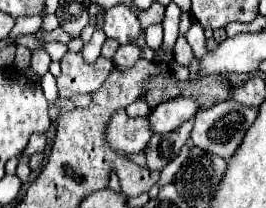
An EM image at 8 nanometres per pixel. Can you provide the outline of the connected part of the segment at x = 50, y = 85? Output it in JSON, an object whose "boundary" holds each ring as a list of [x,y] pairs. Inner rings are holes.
{"boundary":[[[50,73],[42,76],[42,89],[46,99],[50,104],[53,104],[58,96],[56,78]]]}

